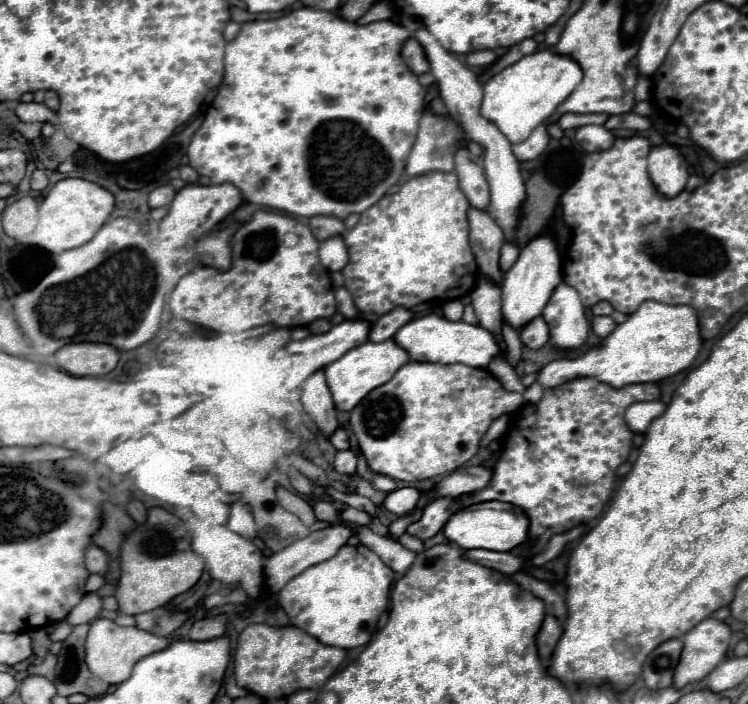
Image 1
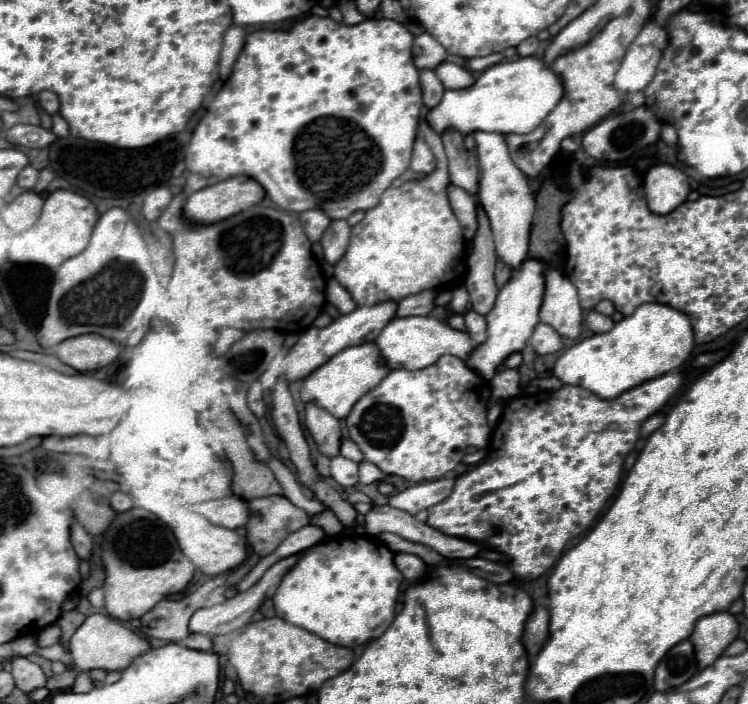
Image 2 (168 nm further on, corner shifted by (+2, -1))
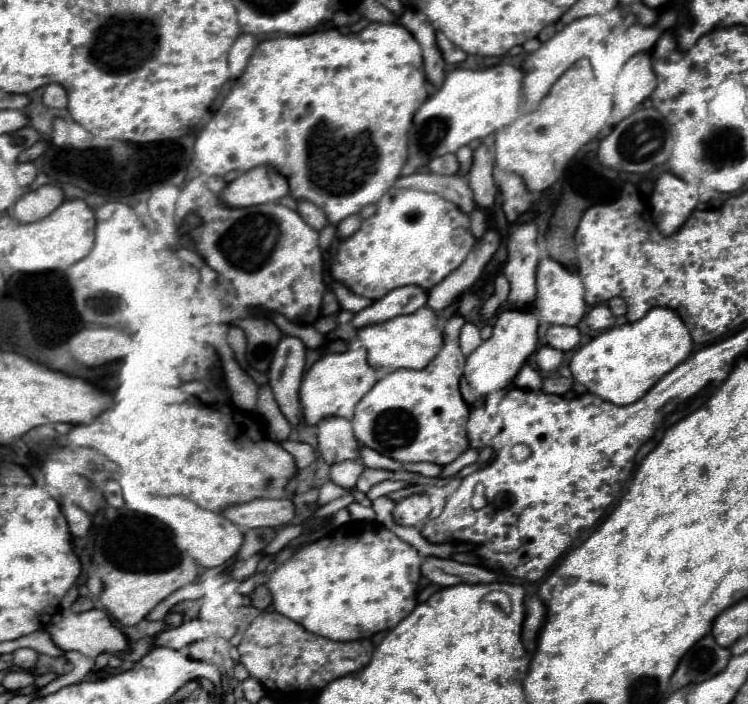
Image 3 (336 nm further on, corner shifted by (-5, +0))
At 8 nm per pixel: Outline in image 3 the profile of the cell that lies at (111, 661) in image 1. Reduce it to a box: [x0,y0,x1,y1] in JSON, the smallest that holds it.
[48,610,128,658]

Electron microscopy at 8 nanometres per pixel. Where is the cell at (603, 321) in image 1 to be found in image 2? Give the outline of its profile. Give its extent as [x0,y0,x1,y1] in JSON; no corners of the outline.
[585,311,615,333]

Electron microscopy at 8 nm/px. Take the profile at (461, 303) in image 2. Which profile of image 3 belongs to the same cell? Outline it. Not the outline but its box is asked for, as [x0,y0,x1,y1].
[352,316,470,466]

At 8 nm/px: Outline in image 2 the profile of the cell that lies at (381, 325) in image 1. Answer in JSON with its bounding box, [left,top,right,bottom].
[395,291,435,317]

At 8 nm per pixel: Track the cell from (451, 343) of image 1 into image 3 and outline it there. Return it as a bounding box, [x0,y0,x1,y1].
[356,308,442,378]

